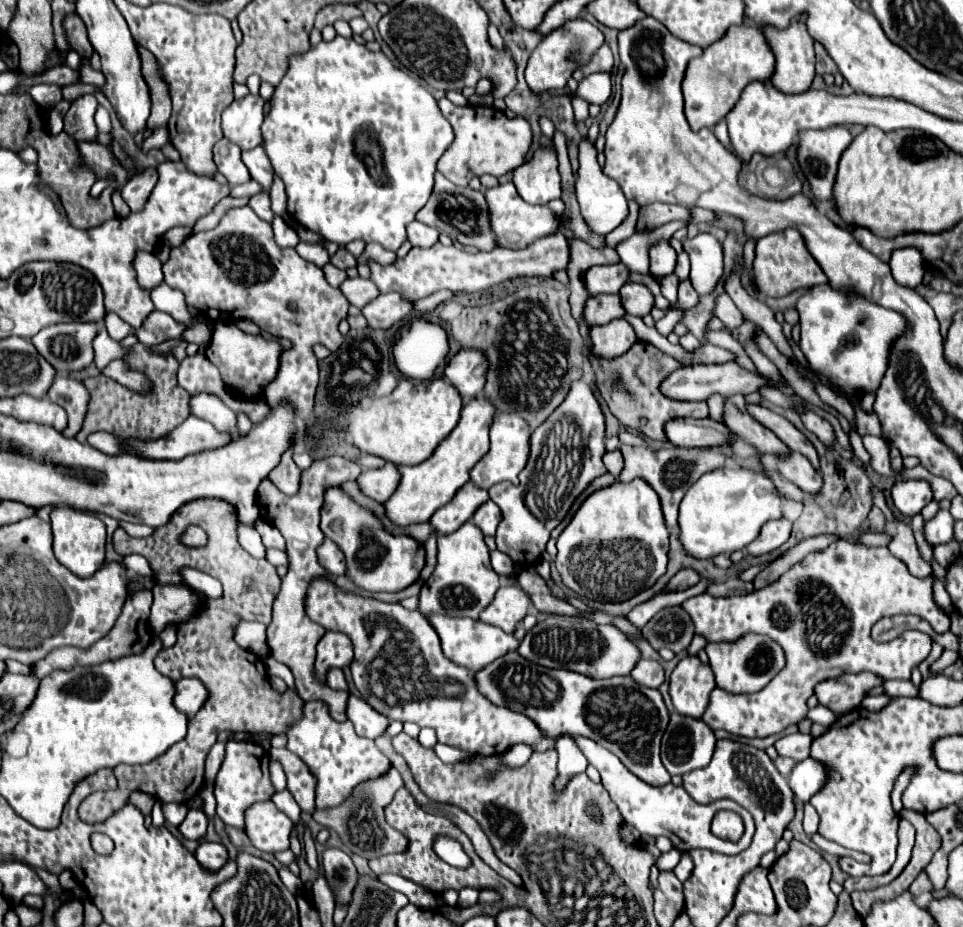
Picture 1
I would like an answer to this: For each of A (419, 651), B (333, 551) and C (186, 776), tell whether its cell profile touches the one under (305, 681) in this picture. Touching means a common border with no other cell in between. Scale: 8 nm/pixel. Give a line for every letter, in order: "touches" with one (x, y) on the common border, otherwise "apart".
A: touches (305, 602)
B: touches (318, 558)
C: touches (275, 597)

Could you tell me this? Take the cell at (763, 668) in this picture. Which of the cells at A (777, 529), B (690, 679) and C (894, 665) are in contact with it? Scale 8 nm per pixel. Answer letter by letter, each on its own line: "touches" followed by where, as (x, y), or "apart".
A: apart
B: touches (713, 674)
C: touches (773, 676)

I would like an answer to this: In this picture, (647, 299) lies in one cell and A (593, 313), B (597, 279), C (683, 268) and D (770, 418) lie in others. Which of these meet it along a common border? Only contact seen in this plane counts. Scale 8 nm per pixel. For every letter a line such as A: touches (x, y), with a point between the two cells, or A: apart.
A: touches (621, 304)
B: touches (622, 287)
C: apart
D: apart

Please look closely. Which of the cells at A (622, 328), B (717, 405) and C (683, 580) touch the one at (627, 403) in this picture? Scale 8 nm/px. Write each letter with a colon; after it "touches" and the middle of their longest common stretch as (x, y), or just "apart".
A: touches (600, 357)
B: touches (708, 408)
C: apart

